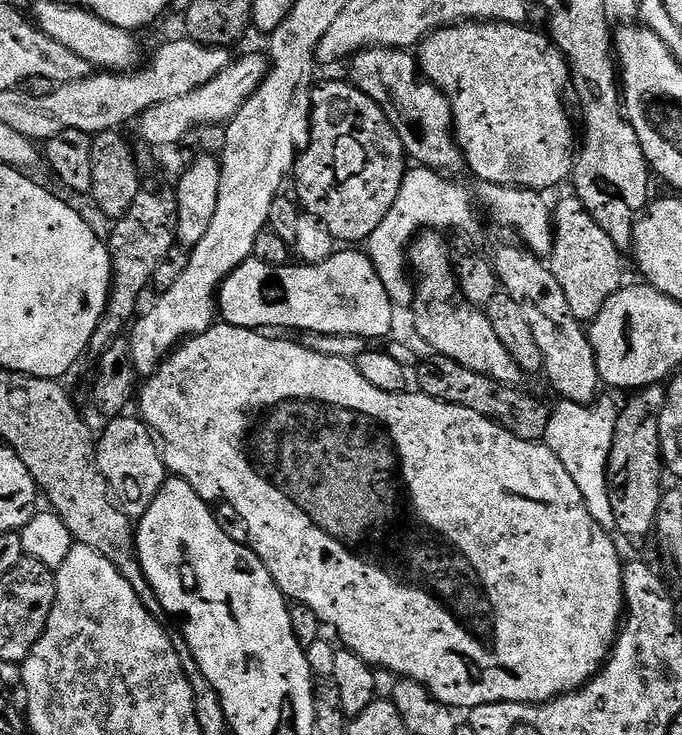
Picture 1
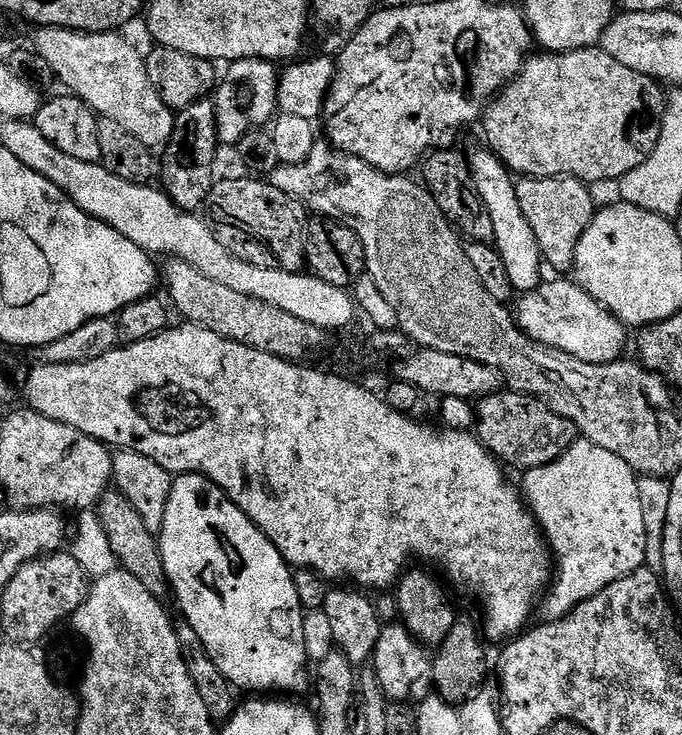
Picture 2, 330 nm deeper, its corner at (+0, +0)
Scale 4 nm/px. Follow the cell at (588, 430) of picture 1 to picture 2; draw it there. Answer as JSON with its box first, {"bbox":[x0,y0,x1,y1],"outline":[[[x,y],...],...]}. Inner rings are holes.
{"bbox":[522,438,646,620],"outline":[[[580,438],[566,454],[546,466],[527,469],[523,476],[522,495],[540,524],[554,557],[554,583],[542,600],[542,612],[544,608],[548,620],[560,620],[582,606],[582,602],[594,598],[594,594],[606,590],[606,586],[645,567],[646,527],[638,496],[638,473],[626,466],[618,454],[610,454],[610,450],[602,450],[602,446],[594,446],[594,442]]]}

